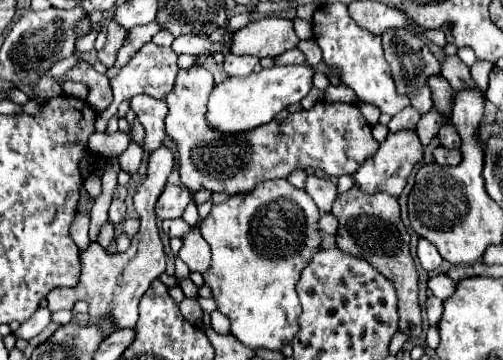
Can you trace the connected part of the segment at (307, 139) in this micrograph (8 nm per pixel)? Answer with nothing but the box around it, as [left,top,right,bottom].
[166,69,378,195]

